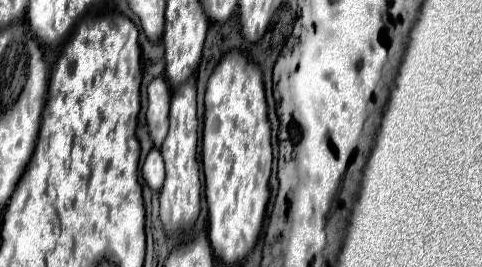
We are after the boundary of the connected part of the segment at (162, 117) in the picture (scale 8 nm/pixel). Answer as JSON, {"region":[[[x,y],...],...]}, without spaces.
{"region":[[[162,76],[154,78],[148,86],[148,130],[154,146],[160,146],[168,134],[168,110],[170,110],[170,88]]]}

